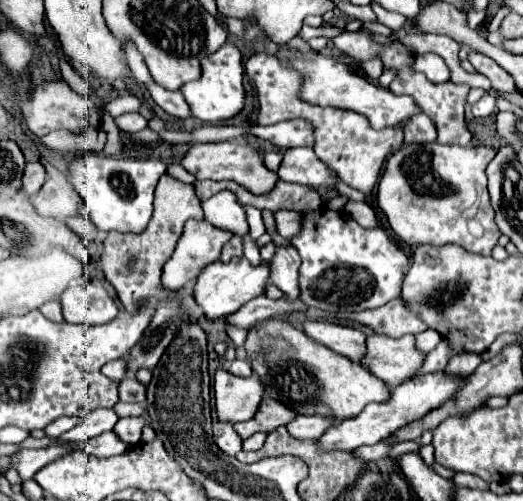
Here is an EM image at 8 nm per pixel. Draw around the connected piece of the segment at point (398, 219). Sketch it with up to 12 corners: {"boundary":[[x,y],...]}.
{"boundary":[[405,144],[377,204],[407,244],[491,256],[487,146]]}

